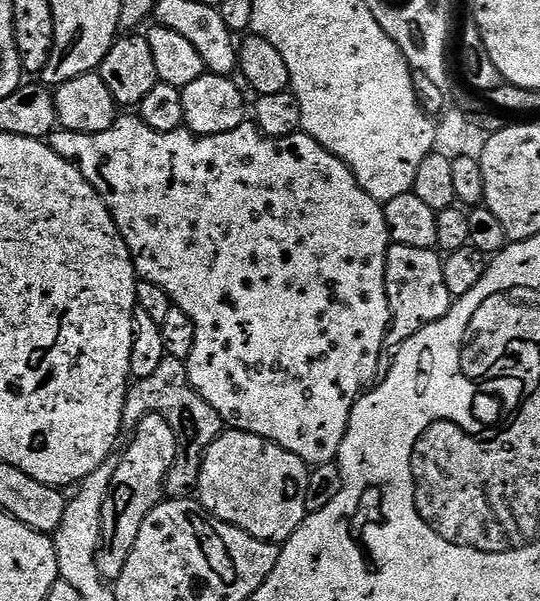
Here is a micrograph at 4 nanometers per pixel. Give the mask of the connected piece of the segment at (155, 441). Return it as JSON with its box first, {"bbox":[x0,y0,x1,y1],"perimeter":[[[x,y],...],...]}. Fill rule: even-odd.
{"bbox":[97,413,177,583],"perimeter":[[[150,413],[134,426],[131,442],[120,461],[114,462],[115,470],[109,483],[109,495],[105,495],[105,507],[101,507],[101,535],[97,547],[97,571],[103,580],[114,583],[125,571],[125,559],[137,543],[137,531],[145,523],[145,515],[153,511],[165,497],[167,473],[177,459],[177,435],[170,421],[161,415]]]}

